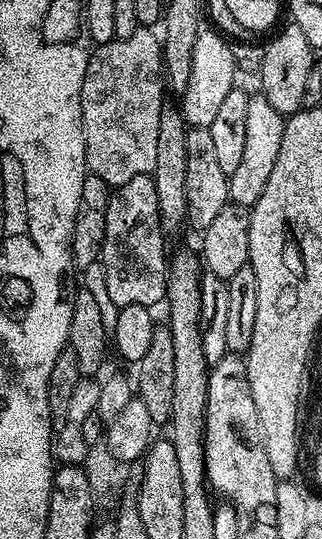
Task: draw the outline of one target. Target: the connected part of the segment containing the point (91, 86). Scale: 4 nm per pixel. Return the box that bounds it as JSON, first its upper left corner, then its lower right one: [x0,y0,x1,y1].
[82,29,166,189]

